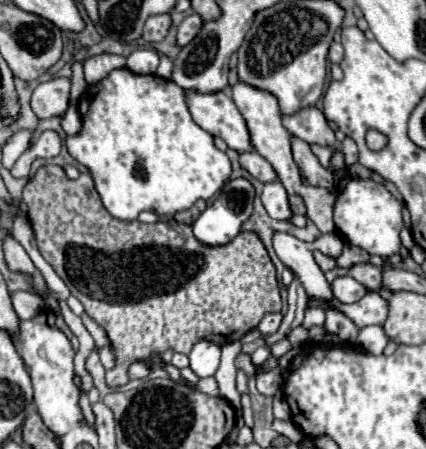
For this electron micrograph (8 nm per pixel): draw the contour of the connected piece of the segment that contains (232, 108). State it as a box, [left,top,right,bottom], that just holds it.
[187,90,253,154]

